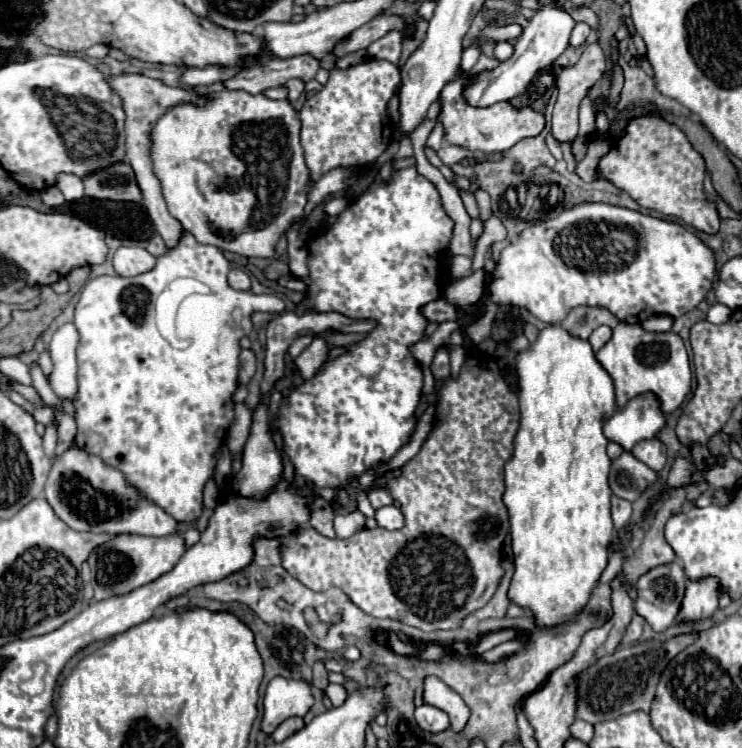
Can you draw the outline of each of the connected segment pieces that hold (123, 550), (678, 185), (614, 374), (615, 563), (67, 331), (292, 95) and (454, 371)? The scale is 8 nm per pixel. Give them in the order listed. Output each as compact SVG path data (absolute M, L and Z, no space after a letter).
M173 532L169 536L137 536L137 534L117 534L105 544L99 544L87 558L91 568L91 584L95 590L95 600L105 600L111 596L121 596L133 592L135 588L149 584L169 572L183 552L187 550L183 534Z
M647 114L631 120L623 138L605 158L601 158L597 174L625 190L643 208L657 210L663 216L675 216L687 226L707 234L719 232L721 218L717 206L709 206L703 192L705 162L701 154L693 150L687 136L677 126L661 120L659 116Z
M621 322L611 340L597 352L597 360L615 384L617 406L623 408L631 398L653 392L661 400L665 414L677 410L691 390L691 368L685 344L675 332L645 332L641 324Z
M611 552L609 554L609 562L607 562L607 566L605 566L605 570L603 570L597 586L599 584L609 584L619 574L619 570L623 566L623 560L625 560L625 554L623 552Z
M63 324L53 334L49 344L53 370L47 376L47 382L59 398L71 402L77 396L77 360L75 360L77 342L79 342L77 328L73 324Z
M297 78L289 80L285 86L289 88L289 100L291 100L291 102L295 102L295 100L303 94L303 90L305 90L305 82L303 82L303 80L297 80Z
M449 346L449 358L451 358L451 376L459 376L459 368L465 360L465 348L463 346Z

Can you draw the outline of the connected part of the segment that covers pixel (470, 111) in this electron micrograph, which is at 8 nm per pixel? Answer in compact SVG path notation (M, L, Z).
M463 72L457 80L449 82L441 92L441 114L439 120L445 126L445 140L449 144L465 146L469 150L483 150L483 152L505 152L511 146L515 146L523 138L539 136L545 128L545 116L537 114L531 106L515 108L511 102L497 102L489 108L473 108L465 96L463 90L471 84L471 74Z

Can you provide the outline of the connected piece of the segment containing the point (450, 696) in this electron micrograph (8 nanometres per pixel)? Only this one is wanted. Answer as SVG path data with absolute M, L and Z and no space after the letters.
M429 676L423 682L423 698L427 704L443 710L449 714L451 720L451 730L461 732L471 716L471 710L463 702L459 694L455 694L447 684L443 684L439 678Z

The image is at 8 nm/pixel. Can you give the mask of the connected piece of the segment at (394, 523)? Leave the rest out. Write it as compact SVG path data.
M383 506L383 508L379 508L375 512L375 520L377 520L377 524L381 528L387 528L387 530L399 530L399 528L403 528L403 522L405 522L401 510L395 508L395 506Z

